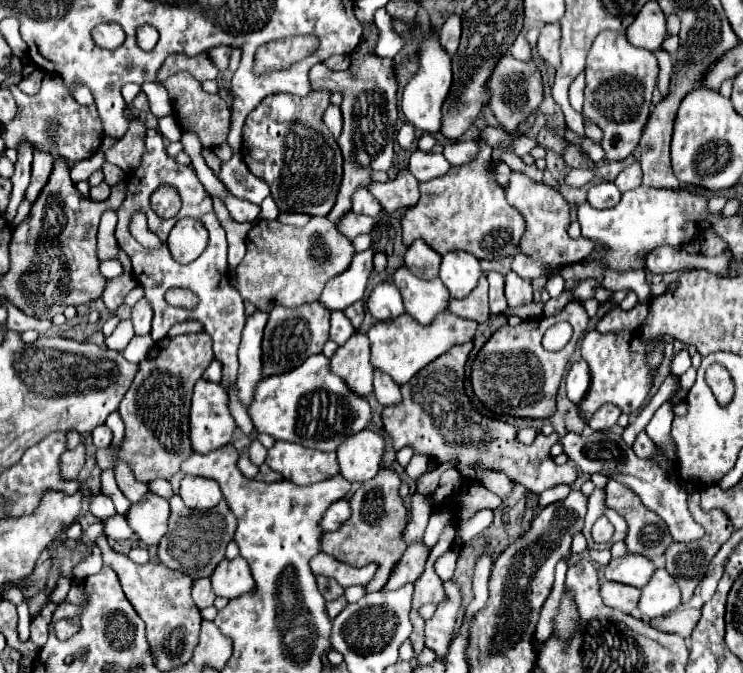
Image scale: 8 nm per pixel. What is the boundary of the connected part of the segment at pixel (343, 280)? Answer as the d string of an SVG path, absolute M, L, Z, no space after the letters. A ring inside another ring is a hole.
M372 250L356 254L350 270L346 270L346 274L338 274L326 284L320 302L330 310L344 310L346 306L358 302L366 290L368 274L372 270L372 256Z

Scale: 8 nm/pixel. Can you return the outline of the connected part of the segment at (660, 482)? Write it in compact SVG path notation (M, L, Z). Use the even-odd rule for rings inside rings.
M606 430L606 432L592 432L592 434L572 434L568 432L564 438L560 438L560 444L564 448L564 454L568 454L570 460L578 464L578 468L586 474L606 474L622 484L626 484L630 490L634 490L640 500L646 504L646 508L654 510L658 516L664 518L664 522L670 528L670 534L674 542L692 542L700 540L704 530L700 524L696 524L686 508L686 486L682 480L666 480L664 472L650 460L638 458L622 440L620 432Z

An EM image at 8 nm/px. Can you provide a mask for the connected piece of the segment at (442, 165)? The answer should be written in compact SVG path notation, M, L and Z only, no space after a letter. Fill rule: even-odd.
M416 148L410 154L410 164L408 170L416 176L416 180L424 182L424 180L432 180L438 178L442 174L446 174L450 168L450 164L446 162L446 158L438 152L424 152L420 148Z

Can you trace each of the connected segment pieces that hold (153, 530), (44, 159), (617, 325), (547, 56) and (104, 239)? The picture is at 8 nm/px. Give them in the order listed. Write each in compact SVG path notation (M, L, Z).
M148 490L144 498L130 506L126 512L128 526L134 530L134 534L148 546L156 546L160 538L166 534L170 516L168 500Z
M34 148L34 160L32 160L32 178L30 178L30 186L26 190L26 198L30 202L34 202L34 198L38 198L46 178L50 176L50 166L52 166L52 158L48 152Z
M638 302L632 310L612 308L604 318L600 318L596 330L610 332L610 330L640 330L644 318L648 314L648 304Z
M544 24L540 28L540 38L538 38L538 54L544 62L550 66L560 66L560 26L558 24Z
M106 210L102 215L97 233L98 260L116 260L118 258L118 244L114 238L117 216L114 210Z

